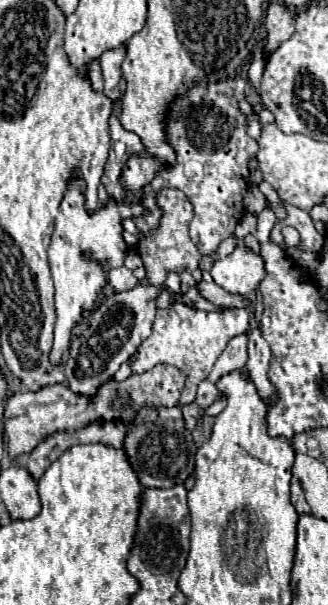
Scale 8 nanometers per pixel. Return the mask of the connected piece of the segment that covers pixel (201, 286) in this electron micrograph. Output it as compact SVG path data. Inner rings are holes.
M198 281L196 283L196 289L198 293L208 299L210 303L214 305L220 305L220 307L246 307L246 299L240 297L240 295L230 295L226 293L222 287L218 287L214 281L212 283L206 283L206 281Z

